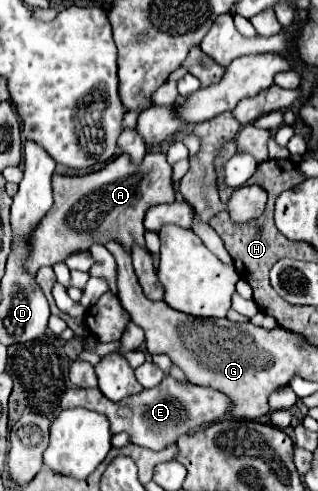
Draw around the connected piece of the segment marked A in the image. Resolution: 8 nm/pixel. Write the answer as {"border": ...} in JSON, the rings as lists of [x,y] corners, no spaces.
{"border":[[[147,153],[141,165],[133,165],[127,155],[119,155],[103,169],[81,177],[55,173],[53,195],[53,209],[43,217],[29,241],[31,251],[27,257],[27,271],[31,271],[31,275],[35,275],[39,267],[53,267],[55,263],[65,261],[71,253],[87,251],[93,243],[105,245],[107,241],[115,239],[127,251],[131,251],[131,243],[145,247],[145,229],[141,229],[145,211],[151,205],[175,201],[171,165],[167,163],[165,153]]]}

